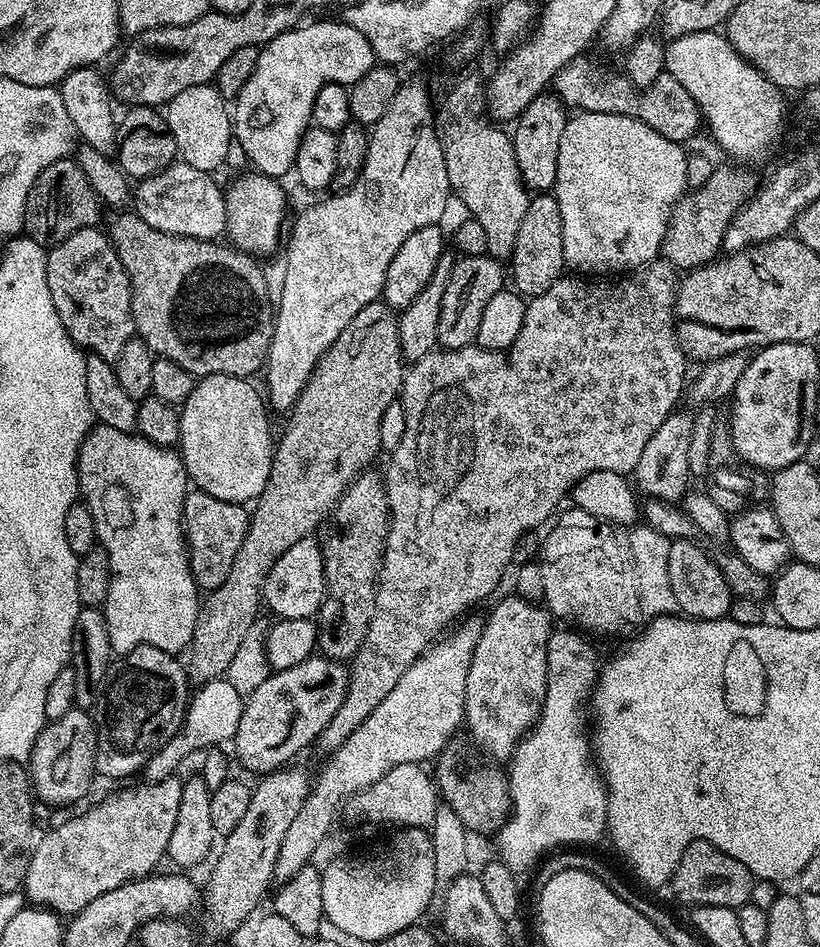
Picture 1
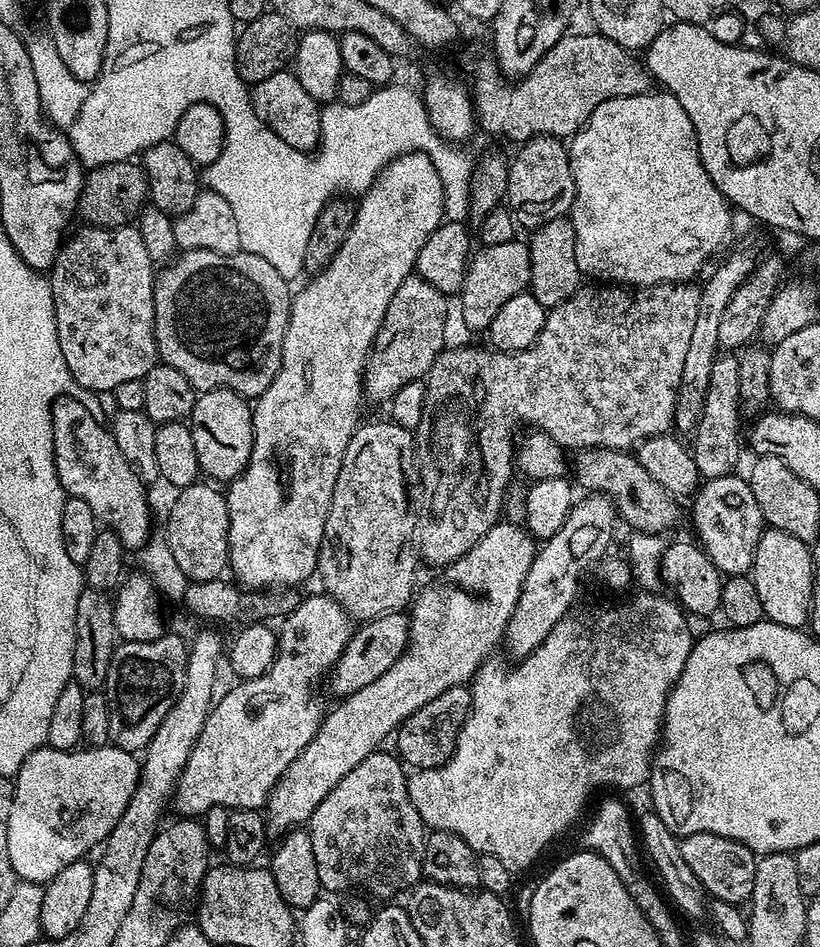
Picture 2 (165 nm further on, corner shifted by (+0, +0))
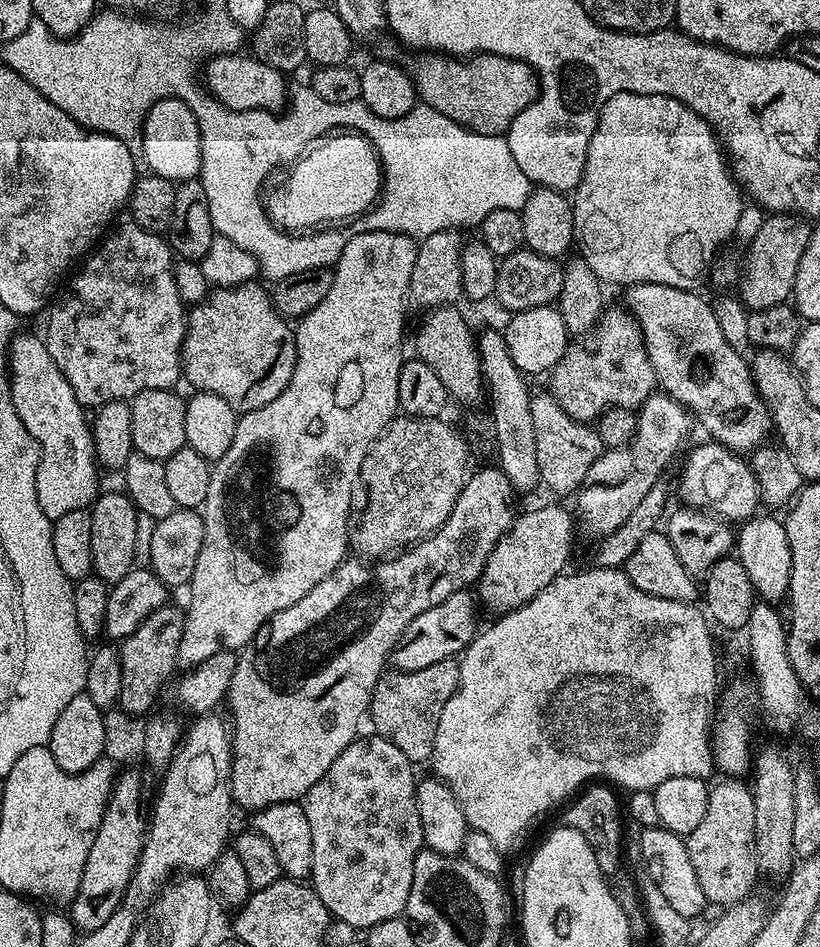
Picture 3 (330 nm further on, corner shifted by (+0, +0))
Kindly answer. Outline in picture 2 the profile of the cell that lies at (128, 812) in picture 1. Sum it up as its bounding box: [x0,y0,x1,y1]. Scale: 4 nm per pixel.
[171,596,354,818]

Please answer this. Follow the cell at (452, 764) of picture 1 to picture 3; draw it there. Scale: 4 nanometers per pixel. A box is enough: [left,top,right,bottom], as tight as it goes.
[370,659,460,761]

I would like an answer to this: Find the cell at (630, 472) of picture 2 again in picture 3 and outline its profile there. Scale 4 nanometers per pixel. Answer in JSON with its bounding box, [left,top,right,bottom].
[530,391,606,497]

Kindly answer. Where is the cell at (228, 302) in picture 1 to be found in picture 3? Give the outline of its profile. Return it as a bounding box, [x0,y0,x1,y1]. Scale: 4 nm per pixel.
[180,282,296,414]

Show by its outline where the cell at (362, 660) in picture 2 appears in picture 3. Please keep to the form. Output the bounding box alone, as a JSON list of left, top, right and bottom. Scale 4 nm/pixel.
[391,590,478,672]

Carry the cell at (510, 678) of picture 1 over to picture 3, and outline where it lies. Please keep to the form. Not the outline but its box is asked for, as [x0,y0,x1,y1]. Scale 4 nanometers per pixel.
[575,394,694,538]

